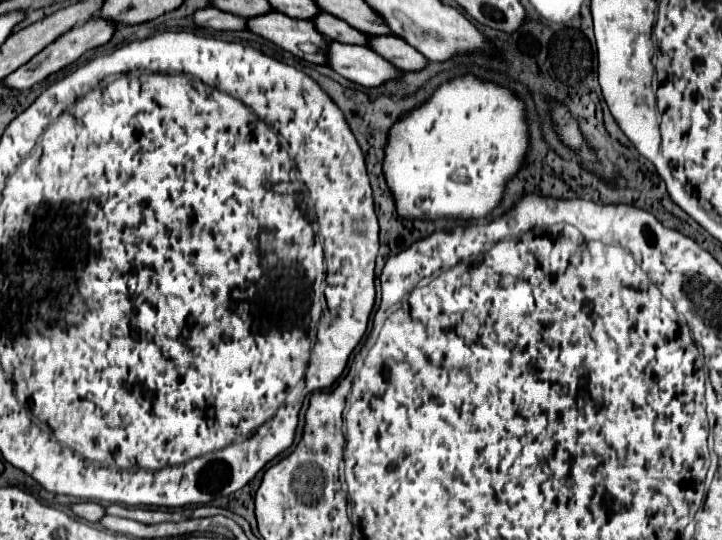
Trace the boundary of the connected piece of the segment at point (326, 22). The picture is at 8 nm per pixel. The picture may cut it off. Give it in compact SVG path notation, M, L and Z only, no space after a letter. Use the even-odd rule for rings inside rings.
M317 14L317 18L313 18L313 24L315 24L317 32L323 34L327 40L337 40L337 42L345 42L345 44L359 44L359 46L367 44L367 34L351 28L347 22L339 20L331 14Z

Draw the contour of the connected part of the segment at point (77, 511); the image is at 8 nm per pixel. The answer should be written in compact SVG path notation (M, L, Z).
M81 502L81 504L71 504L71 512L91 524L95 524L99 518L105 516L103 506L95 504L95 502Z

